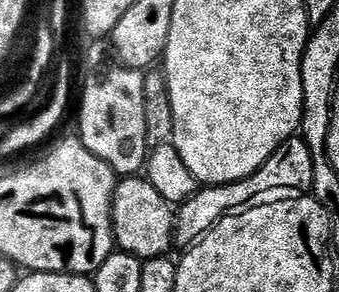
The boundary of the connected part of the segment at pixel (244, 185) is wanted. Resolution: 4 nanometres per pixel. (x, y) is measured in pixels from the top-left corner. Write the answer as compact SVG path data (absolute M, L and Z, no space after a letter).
M302 136L291 137L253 175L249 175L240 181L234 181L228 185L208 185L200 188L198 193L194 193L184 205L178 206L175 215L175 226L173 241L176 246L190 247L199 238L203 237L216 225L222 217L227 217L231 213L241 213L244 209L253 207L265 207L265 203L281 203L285 199L301 199L308 196L309 191L315 188L315 160L311 158L311 147L306 144Z

